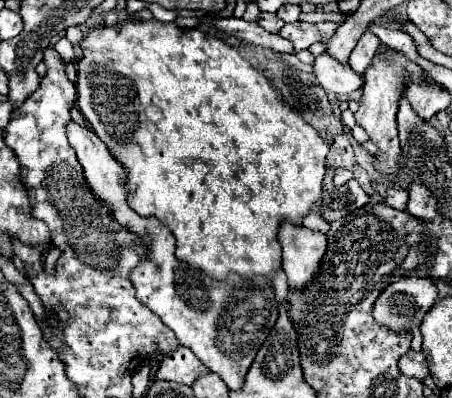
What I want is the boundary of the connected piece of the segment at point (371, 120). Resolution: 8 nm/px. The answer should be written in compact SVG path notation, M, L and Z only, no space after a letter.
M392 48L380 50L380 54L374 58L372 66L364 74L360 108L354 114L354 118L366 130L370 142L376 144L378 152L374 154L374 168L382 174L396 174L400 168L402 150L400 150L398 130L396 130L396 108L398 108L398 100L402 96L402 88L406 84L410 84L412 78L420 80L420 78L424 78L424 72L416 64L408 62L404 56L394 52Z

